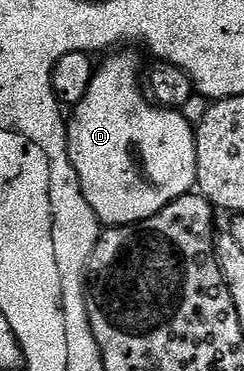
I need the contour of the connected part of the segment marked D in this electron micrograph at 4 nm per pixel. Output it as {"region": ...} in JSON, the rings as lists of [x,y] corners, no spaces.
{"region":[[[111,57],[104,65],[100,64],[96,68],[95,77],[89,83],[89,91],[85,91],[85,99],[81,99],[81,103],[77,103],[73,107],[75,118],[70,118],[67,121],[67,150],[69,151],[69,159],[77,171],[79,182],[83,184],[83,191],[89,199],[89,207],[93,207],[93,211],[104,226],[138,226],[140,223],[156,217],[169,203],[173,203],[179,197],[183,197],[186,193],[192,192],[197,185],[197,143],[195,142],[195,129],[193,125],[183,117],[180,110],[164,109],[147,99],[139,101],[139,93],[141,97],[141,81],[140,78],[139,81],[135,78],[134,67],[127,61],[118,61],[117,58]]]}

